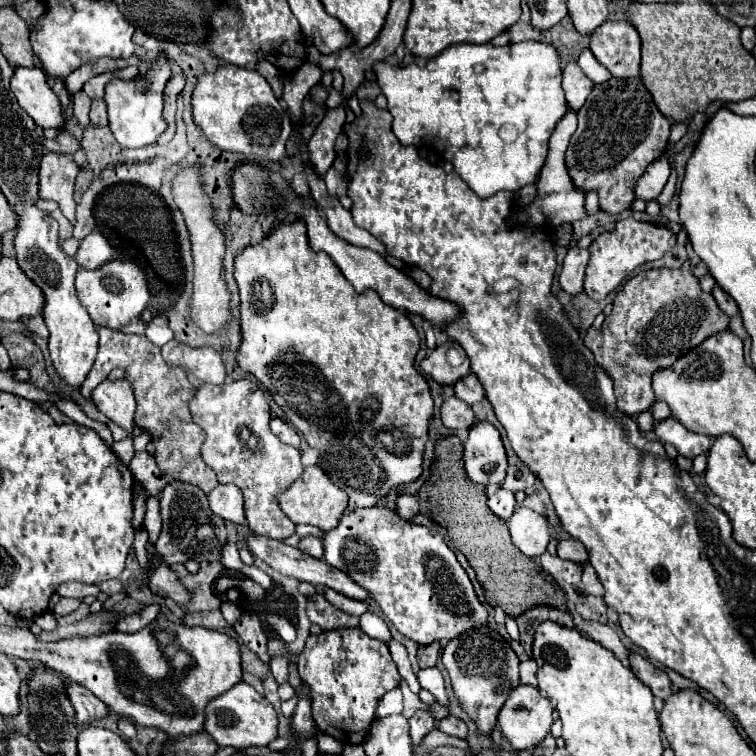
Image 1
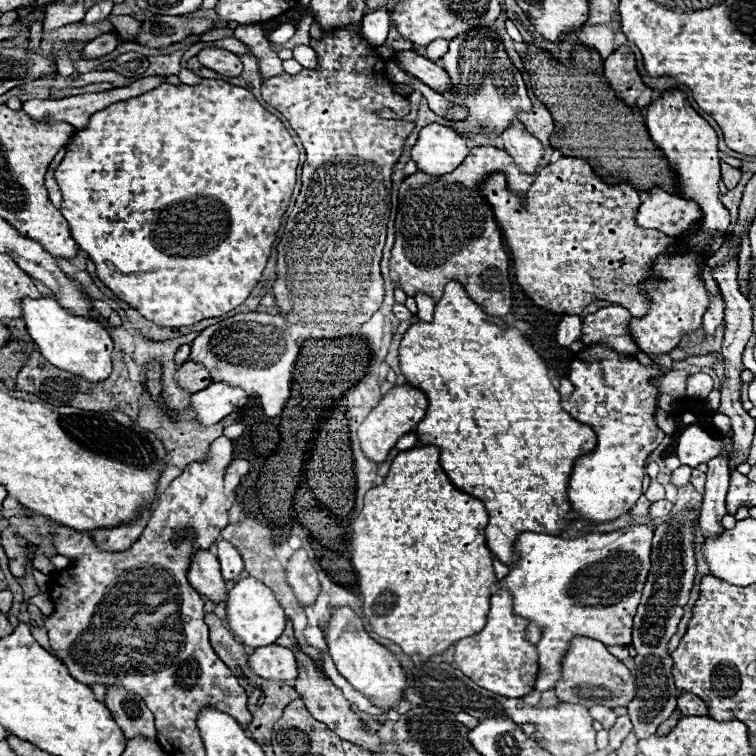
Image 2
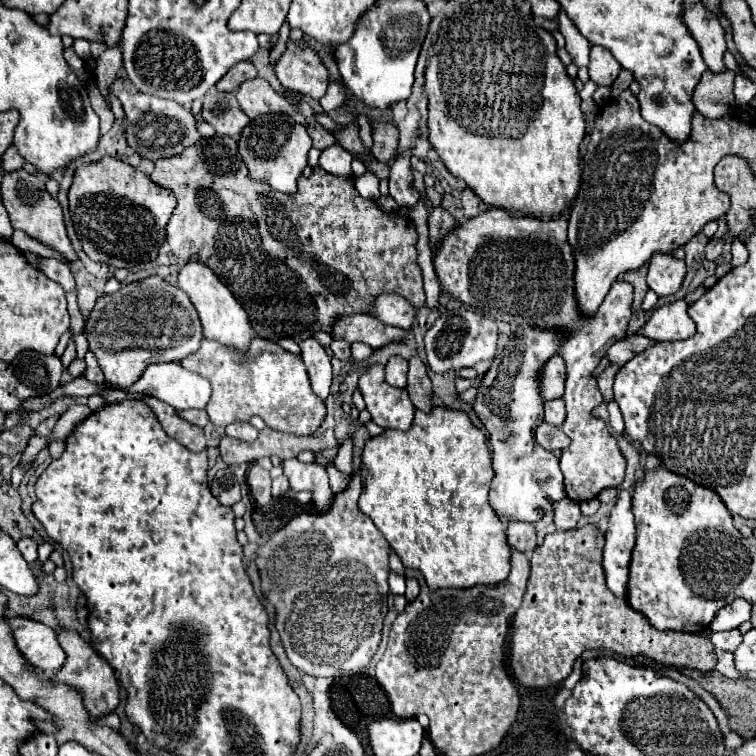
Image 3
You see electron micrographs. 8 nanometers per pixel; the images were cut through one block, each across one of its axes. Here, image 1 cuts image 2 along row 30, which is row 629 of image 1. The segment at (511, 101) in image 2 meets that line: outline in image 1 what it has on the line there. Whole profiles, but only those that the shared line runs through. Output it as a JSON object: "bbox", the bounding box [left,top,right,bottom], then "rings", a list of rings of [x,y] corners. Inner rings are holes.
{"bbox":[442,628,520,734],"rings":[[[472,628],[472,632],[464,632],[464,636],[456,636],[442,650],[442,662],[450,674],[454,694],[462,702],[468,716],[478,724],[480,732],[490,734],[496,726],[498,712],[508,700],[510,692],[520,684],[518,678],[518,656],[510,648],[508,640],[504,640],[496,630]]]}

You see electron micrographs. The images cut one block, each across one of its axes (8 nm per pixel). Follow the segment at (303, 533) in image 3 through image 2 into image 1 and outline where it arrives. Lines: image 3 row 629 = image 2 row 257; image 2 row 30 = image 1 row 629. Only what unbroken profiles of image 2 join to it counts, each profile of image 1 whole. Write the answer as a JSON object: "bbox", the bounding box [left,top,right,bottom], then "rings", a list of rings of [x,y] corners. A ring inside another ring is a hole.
{"bbox":[298,628,402,744],"rings":[[[360,628],[324,630],[318,636],[310,634],[298,658],[298,672],[310,688],[316,728],[342,744],[364,744],[376,720],[378,700],[402,682],[388,646],[382,640],[370,638]]]}

